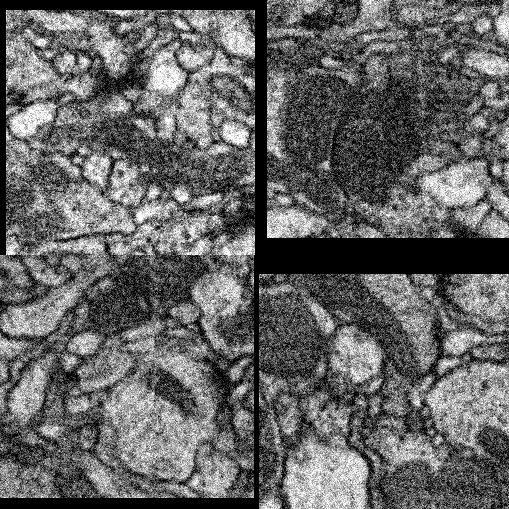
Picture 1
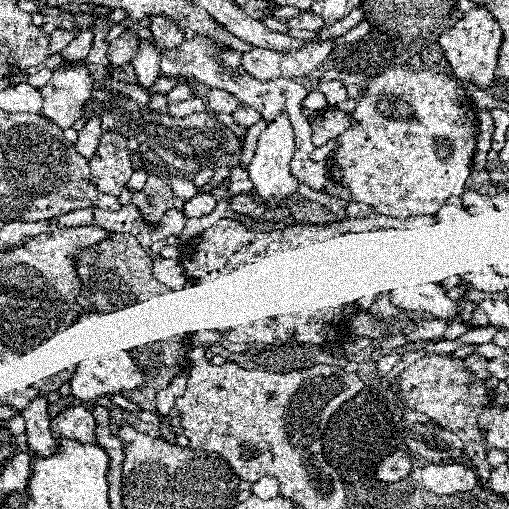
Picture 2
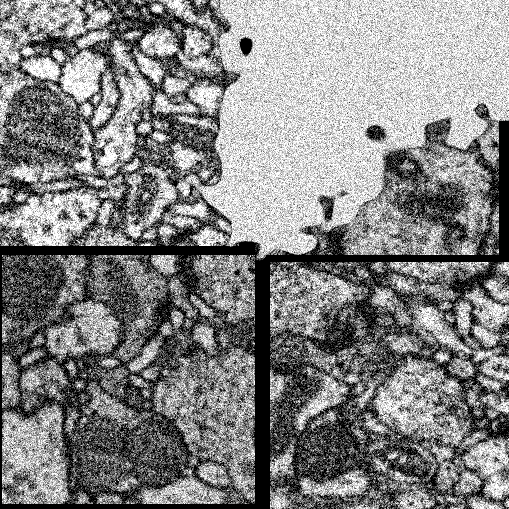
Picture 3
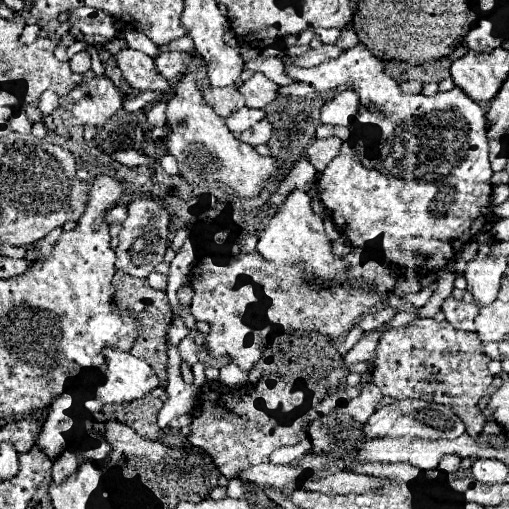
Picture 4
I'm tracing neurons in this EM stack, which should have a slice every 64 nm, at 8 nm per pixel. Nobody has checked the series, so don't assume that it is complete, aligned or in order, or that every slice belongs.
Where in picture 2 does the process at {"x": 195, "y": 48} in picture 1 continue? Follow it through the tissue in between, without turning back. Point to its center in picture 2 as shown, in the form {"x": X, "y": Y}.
{"x": 165, "y": 33}

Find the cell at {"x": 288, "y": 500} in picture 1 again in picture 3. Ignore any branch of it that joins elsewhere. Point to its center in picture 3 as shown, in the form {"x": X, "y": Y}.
{"x": 27, "y": 485}

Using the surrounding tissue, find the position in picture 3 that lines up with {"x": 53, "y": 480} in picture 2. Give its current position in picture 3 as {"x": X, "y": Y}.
{"x": 13, "y": 427}

